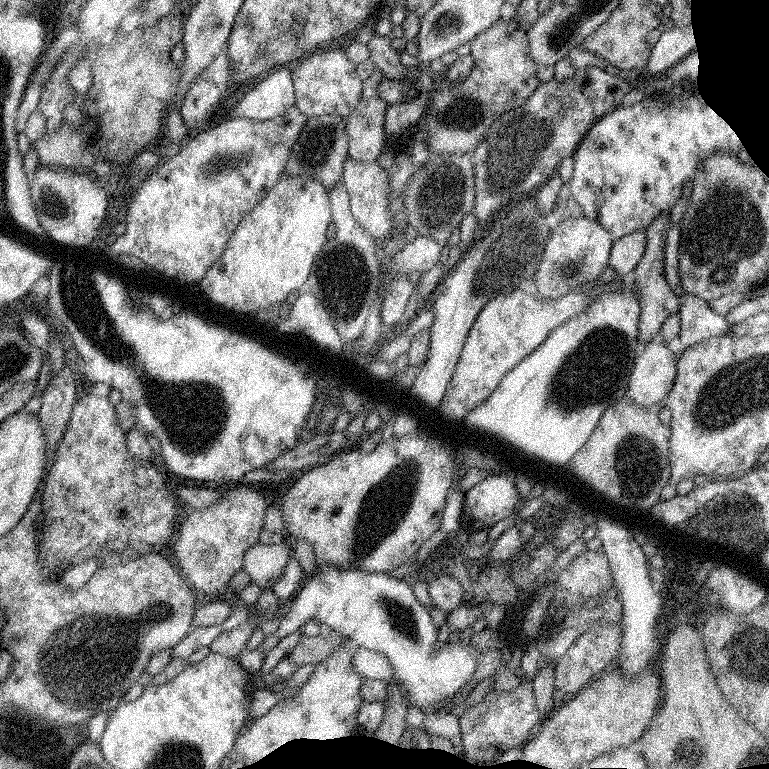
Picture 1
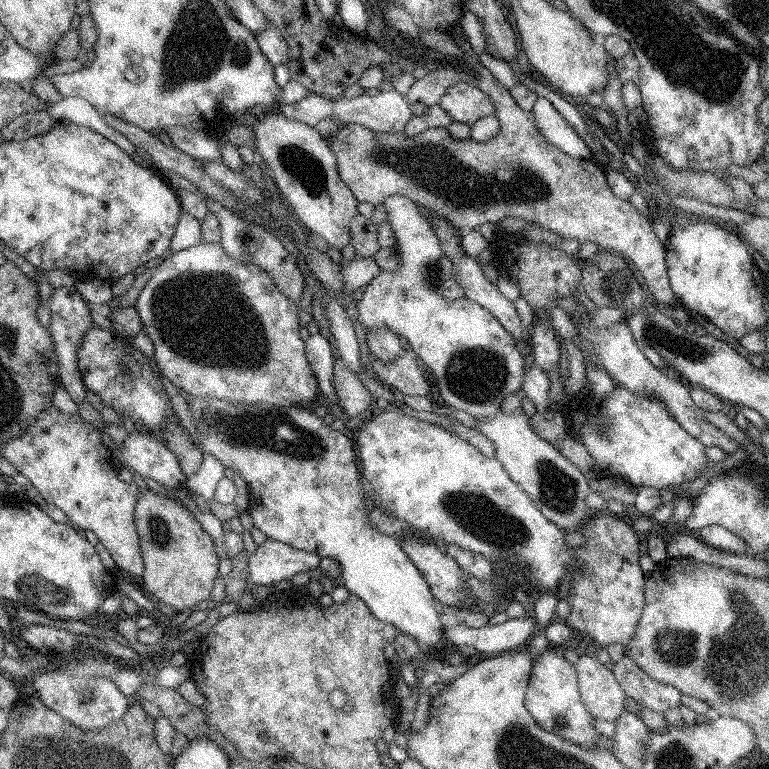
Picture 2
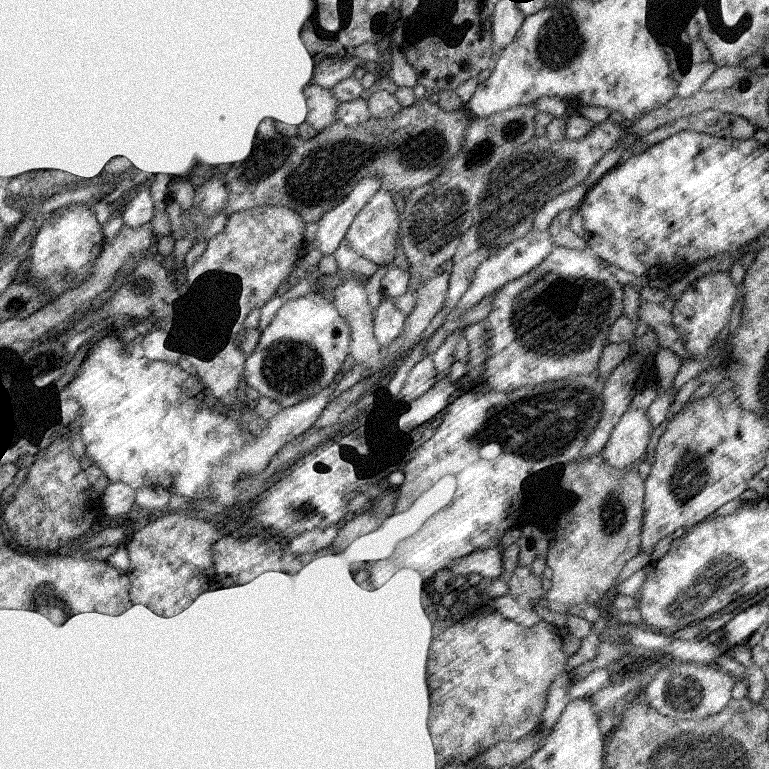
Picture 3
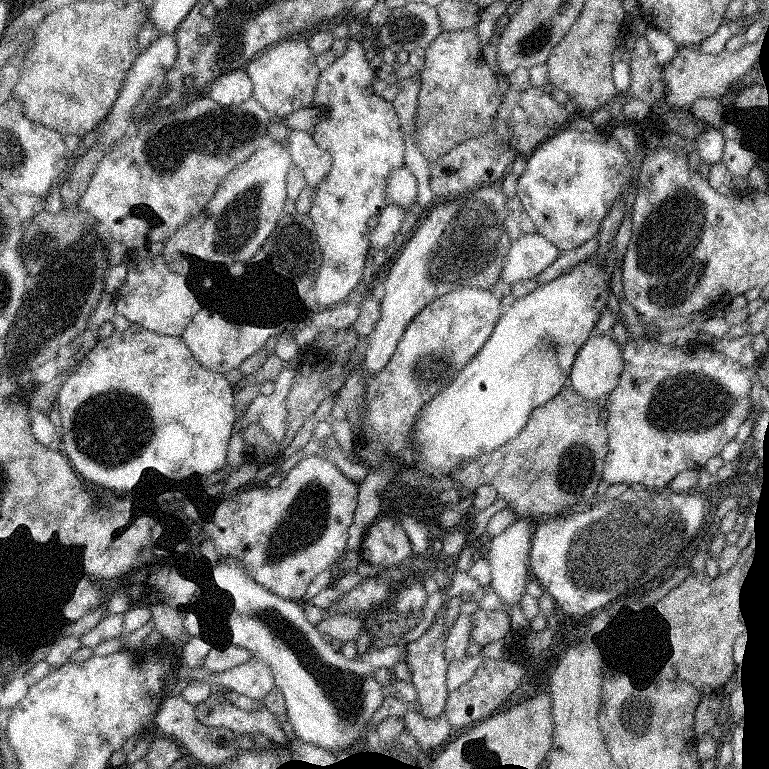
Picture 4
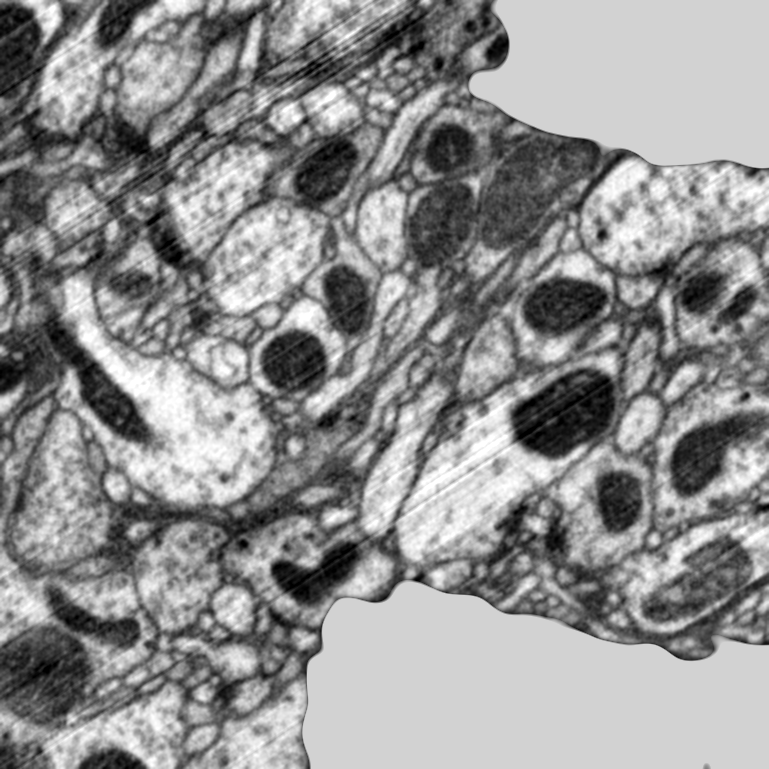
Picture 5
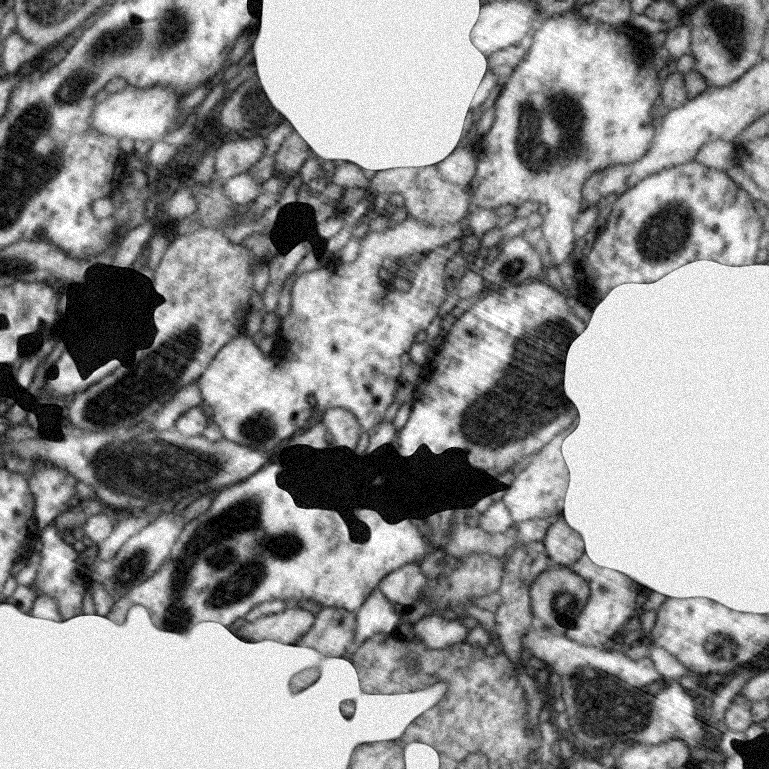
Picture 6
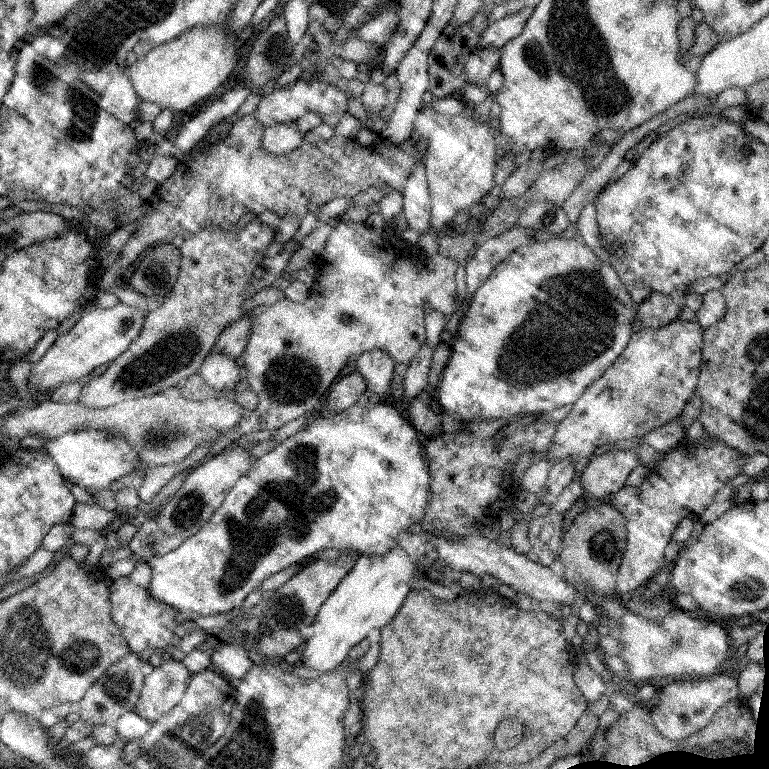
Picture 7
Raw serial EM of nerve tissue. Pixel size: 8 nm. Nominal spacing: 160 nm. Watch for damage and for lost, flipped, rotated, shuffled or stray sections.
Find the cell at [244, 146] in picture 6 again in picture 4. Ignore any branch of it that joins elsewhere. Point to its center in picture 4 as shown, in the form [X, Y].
[285, 79]

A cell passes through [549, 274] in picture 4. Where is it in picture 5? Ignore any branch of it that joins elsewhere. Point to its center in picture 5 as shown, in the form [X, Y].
[635, 292]

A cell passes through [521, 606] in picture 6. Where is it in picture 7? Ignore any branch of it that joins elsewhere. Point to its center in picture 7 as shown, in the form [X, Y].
[544, 533]

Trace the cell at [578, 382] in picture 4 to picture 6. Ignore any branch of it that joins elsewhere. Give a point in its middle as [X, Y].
[567, 538]

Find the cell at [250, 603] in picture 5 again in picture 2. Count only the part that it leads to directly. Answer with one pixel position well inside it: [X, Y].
[515, 632]

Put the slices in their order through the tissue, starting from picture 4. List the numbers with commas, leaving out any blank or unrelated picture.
4, 1, 5, 3, 2, 7, 6

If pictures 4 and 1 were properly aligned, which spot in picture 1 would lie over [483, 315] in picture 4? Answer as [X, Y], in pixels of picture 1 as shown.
[545, 316]

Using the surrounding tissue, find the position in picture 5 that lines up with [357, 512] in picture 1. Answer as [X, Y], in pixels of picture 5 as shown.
[321, 566]

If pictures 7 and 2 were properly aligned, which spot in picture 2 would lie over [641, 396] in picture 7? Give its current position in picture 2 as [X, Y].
[127, 396]

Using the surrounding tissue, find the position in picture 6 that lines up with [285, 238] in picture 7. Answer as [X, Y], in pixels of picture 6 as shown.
[260, 278]

